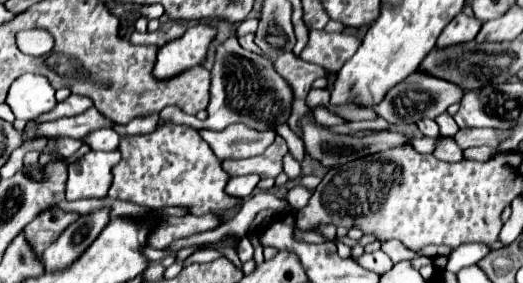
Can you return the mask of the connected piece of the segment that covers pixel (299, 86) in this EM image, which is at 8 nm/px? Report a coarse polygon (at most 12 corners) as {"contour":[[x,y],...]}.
{"contour":[[292,53],[278,55],[274,69],[294,93],[288,125],[308,113],[310,85],[326,71]]}

